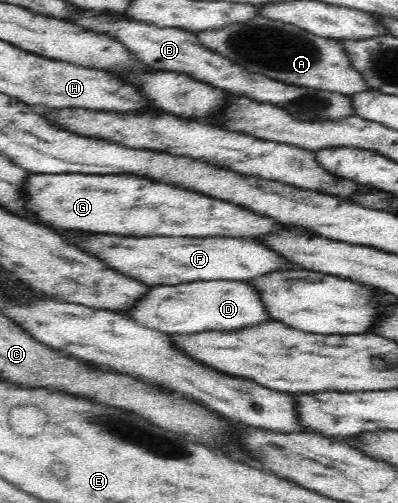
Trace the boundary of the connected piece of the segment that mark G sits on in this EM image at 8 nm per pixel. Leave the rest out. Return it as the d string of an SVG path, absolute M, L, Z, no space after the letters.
M30 175L28 181L28 207L38 213L42 221L58 229L82 229L90 233L104 235L134 235L134 237L150 237L150 235L166 235L166 237L232 237L232 239L250 239L250 241L266 241L276 231L296 229L294 225L282 225L266 215L258 215L250 209L238 207L236 203L228 203L222 199L214 199L202 195L198 191L142 179L136 175Z

